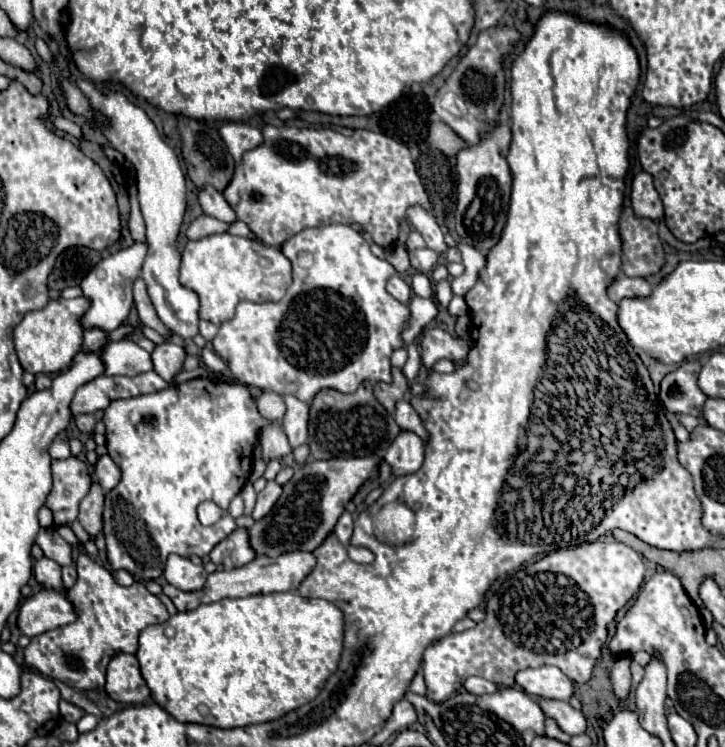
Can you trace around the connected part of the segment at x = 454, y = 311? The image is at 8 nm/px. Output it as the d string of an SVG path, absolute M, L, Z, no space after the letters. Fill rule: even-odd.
M454 296L452 302L450 302L450 306L448 306L450 316L462 316L462 314L466 314L466 310L468 310L468 306L466 306L464 298L462 296Z

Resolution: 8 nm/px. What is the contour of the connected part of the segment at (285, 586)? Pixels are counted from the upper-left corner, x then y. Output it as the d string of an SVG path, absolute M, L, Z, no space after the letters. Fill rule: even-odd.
M294 550L294 552L284 552L276 558L270 556L258 556L256 560L252 560L248 566L244 568L234 568L234 570L218 570L214 574L208 576L206 584L202 590L198 592L184 592L178 590L170 584L162 586L162 592L174 602L174 606L180 612L186 610L196 610L202 604L212 604L218 602L222 598L238 598L238 596L250 596L250 594L270 594L270 592L288 592L288 590L296 590L298 584L310 574L310 570L316 564L316 556L312 552L302 552L302 550Z

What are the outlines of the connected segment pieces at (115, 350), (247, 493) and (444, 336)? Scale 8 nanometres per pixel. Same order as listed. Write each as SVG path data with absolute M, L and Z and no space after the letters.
M112 340L102 350L106 376L136 376L152 370L152 358L146 350L130 340Z
M250 480L244 484L244 488L242 488L240 496L244 498L244 506L246 506L244 514L246 514L246 516L250 516L250 514L252 514L252 510L254 510L254 504L256 504L256 492L254 492L254 488L252 488L252 482L250 482Z
M432 328L422 338L422 362L426 368L432 368L432 364L440 358L448 358L452 362L466 360L470 346L472 344L468 340L450 336L440 328Z

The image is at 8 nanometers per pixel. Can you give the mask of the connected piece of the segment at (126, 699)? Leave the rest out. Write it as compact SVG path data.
M116 654L106 672L106 692L122 704L144 704L150 690L140 676L140 666L134 654Z

